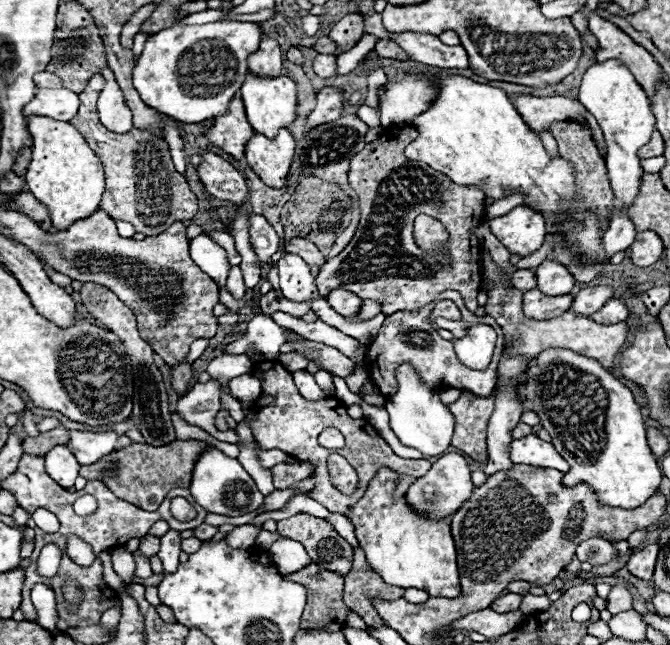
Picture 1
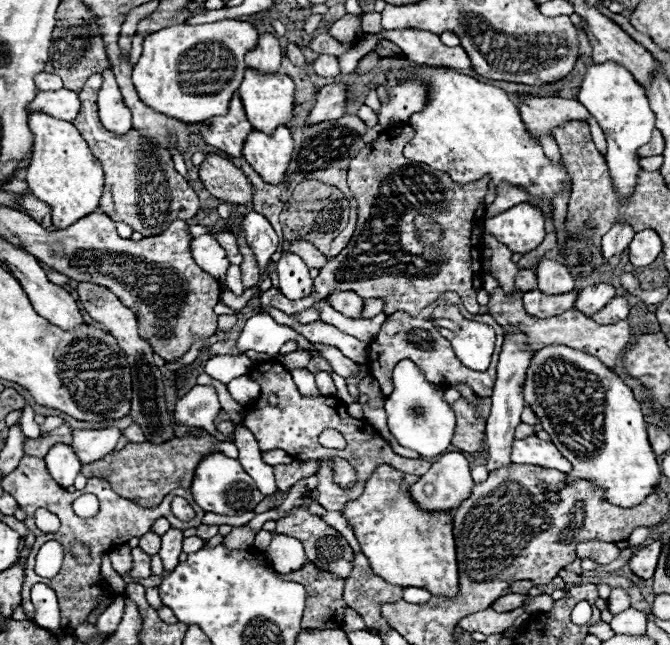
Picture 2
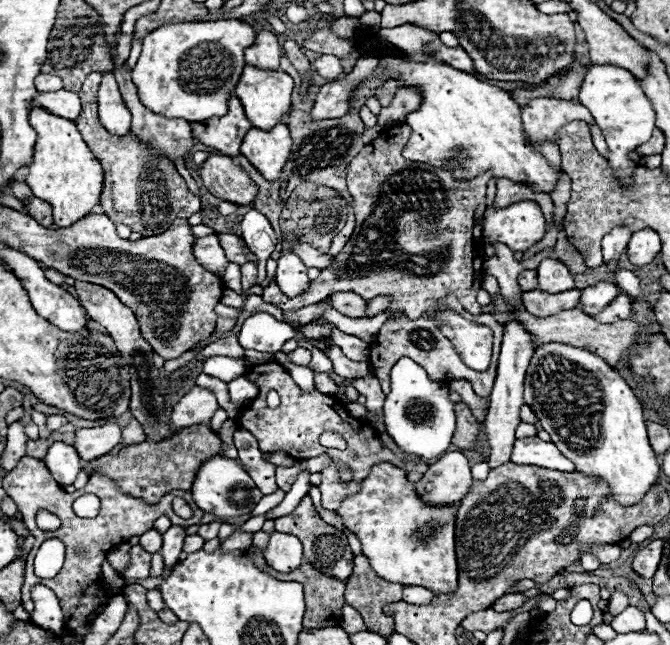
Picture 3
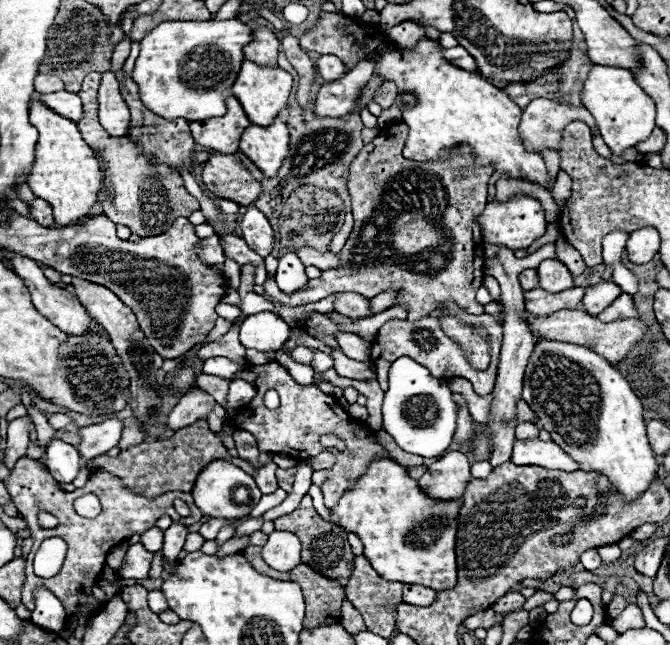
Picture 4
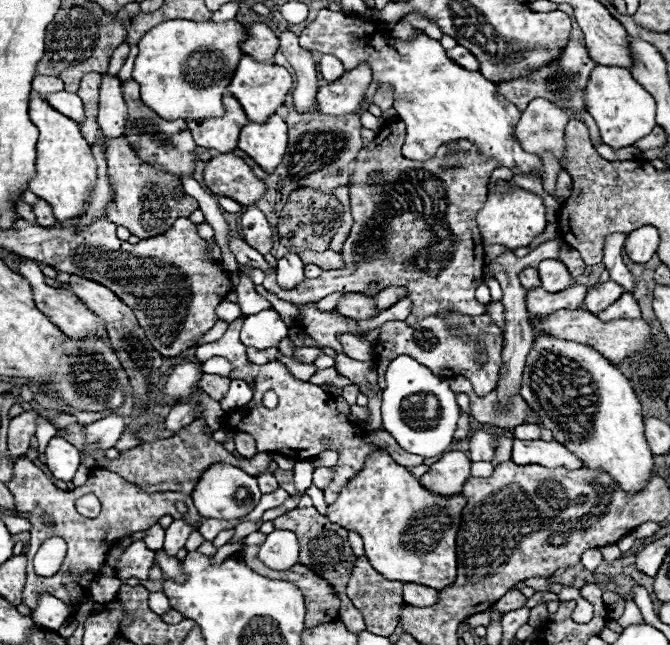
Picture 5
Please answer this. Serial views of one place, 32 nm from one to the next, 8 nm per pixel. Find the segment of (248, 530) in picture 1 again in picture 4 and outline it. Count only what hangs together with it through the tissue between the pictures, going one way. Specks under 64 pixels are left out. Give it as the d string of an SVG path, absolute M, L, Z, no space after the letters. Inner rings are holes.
M242 536L242 538L230 538L224 546L220 546L218 548L218 558L224 558L224 556L228 556L228 554L234 554L234 552L240 552L240 550L244 550L248 546L248 536Z

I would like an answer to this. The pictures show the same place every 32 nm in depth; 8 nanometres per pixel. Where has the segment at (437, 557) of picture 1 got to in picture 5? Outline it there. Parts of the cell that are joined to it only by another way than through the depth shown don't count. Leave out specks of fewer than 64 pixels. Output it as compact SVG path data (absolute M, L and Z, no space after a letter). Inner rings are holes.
M376 450L370 456L366 456L364 460L364 468L348 480L348 484L342 488L340 496L336 498L336 502L332 502L328 506L328 518L334 524L340 524L346 530L358 532L364 540L364 550L366 550L366 558L370 560L372 568L378 570L382 576L386 576L388 580L400 580L400 582L416 582L416 584L424 584L430 588L446 588L454 582L456 578L456 522L460 522L462 518L462 510L466 506L466 498L464 494L454 494L454 496L440 496L440 494L432 494L428 492L424 486L420 486L420 480L406 468L396 464L386 450ZM426 516L448 516L452 522L450 526L444 530L444 536L428 550L428 552L420 552L416 548L406 548L404 542L404 532L408 532L416 520L426 518Z

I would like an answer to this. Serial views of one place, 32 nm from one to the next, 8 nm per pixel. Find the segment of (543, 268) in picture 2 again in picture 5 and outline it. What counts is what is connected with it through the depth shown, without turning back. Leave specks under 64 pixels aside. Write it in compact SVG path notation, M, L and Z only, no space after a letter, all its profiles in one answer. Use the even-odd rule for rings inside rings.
M554 258L542 260L538 264L538 272L540 272L542 288L548 292L560 292L572 284L570 272L560 260L554 260Z

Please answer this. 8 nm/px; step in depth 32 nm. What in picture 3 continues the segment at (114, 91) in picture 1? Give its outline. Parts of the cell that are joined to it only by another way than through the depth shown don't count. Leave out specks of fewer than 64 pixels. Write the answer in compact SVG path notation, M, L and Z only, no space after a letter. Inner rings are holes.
M112 72L102 74L102 84L98 90L98 112L102 126L116 136L124 136L130 130L130 110L126 108L118 84Z

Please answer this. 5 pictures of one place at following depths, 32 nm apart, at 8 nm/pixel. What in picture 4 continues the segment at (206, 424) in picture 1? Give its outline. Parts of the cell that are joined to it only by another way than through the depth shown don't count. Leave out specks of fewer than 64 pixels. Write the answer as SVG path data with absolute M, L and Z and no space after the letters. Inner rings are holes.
M196 388L190 394L182 396L180 402L172 408L170 416L168 416L168 428L170 430L180 430L180 426L190 426L196 420L206 418L206 414L212 410L214 406L214 398L210 394L206 394L204 390Z

